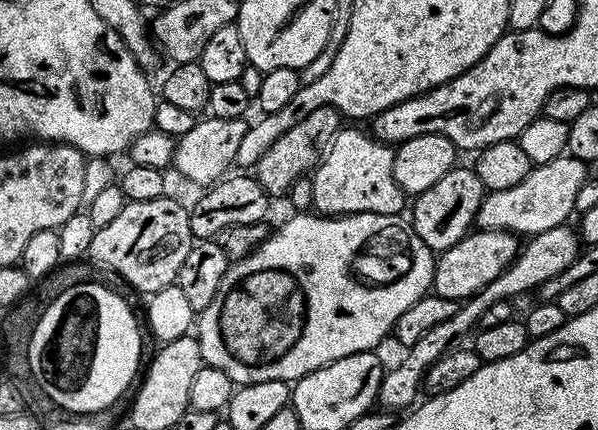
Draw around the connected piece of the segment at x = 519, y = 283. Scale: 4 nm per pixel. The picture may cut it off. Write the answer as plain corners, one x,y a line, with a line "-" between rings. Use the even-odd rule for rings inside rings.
570,223
557,225
543,233
533,234
527,240
530,242
527,245
525,242
519,248
514,262
500,275
496,275
496,279
492,279
492,283
488,283
488,287
484,287
479,293
474,293
461,302
456,315
452,315
452,319
447,319
445,323
432,327
432,331
424,331
424,335
420,335
420,339
416,339
416,343
405,350
406,358
403,361
395,369
387,368
385,370
380,383
377,404
386,411
409,410
419,400
418,389
420,393
428,367
432,363
436,363
436,359
440,359
445,353
449,353
451,349
455,348
459,344
458,337
464,336
466,332
469,334
481,322
484,311
488,311
488,307
492,307
492,303
510,299
517,292
537,290
539,285
543,285
548,279
558,277
560,271
569,267
580,252
580,233
575,226
574,229
572,226
573,224

